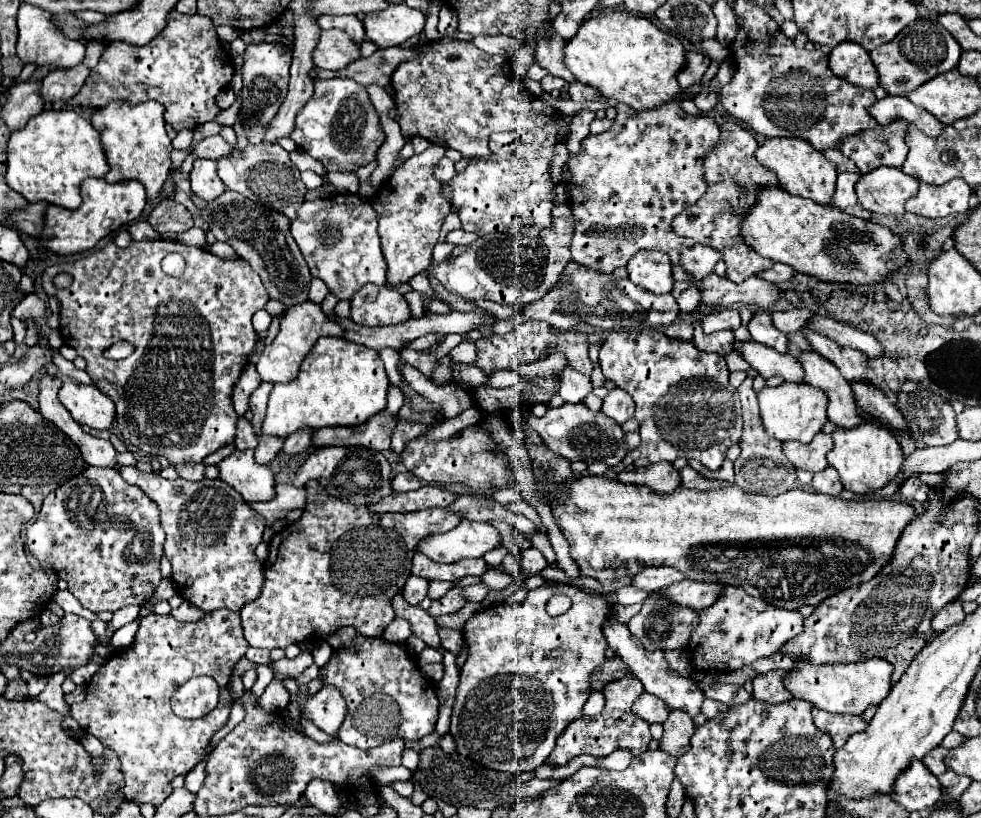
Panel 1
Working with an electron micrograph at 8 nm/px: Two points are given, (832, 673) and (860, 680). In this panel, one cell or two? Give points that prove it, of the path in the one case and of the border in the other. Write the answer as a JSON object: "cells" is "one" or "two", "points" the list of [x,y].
{"cells":"one","points":[[846,672]]}

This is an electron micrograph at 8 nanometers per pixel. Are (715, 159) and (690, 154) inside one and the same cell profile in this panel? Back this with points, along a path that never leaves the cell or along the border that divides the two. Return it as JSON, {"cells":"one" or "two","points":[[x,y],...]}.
{"cells":"two","points":[[719,126],[720,137],[718,143],[706,152],[703,159],[703,177],[707,184],[707,190],[694,205],[685,209]]}

